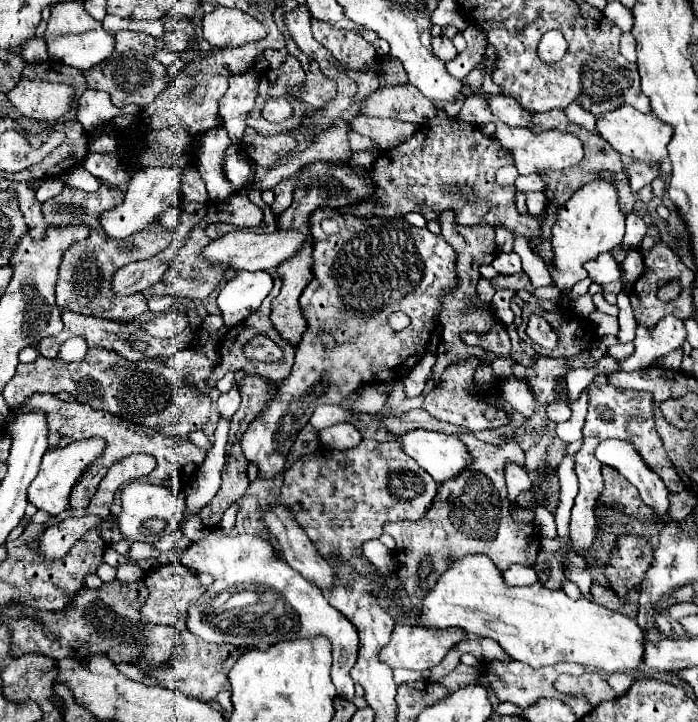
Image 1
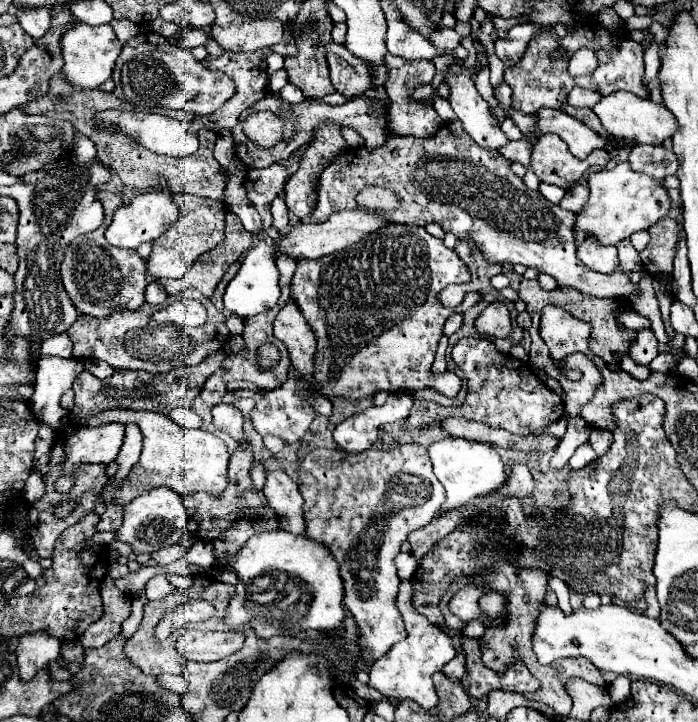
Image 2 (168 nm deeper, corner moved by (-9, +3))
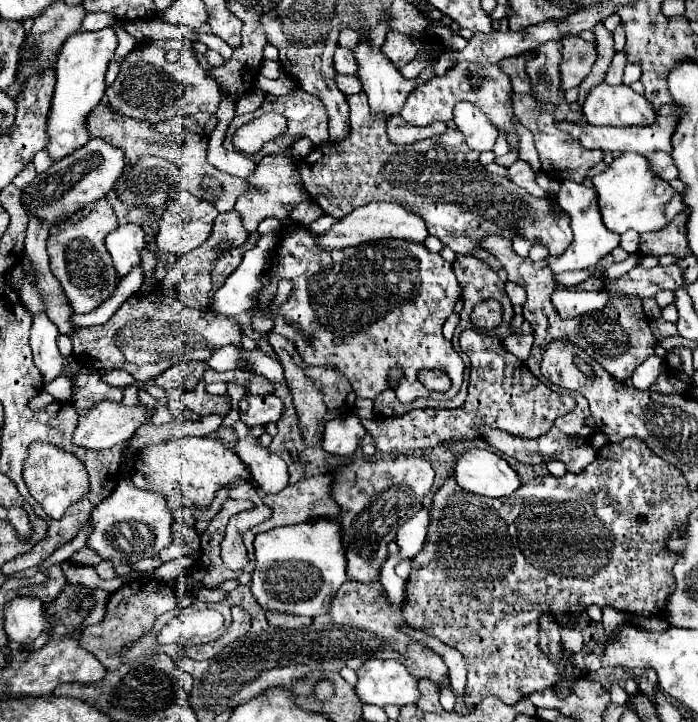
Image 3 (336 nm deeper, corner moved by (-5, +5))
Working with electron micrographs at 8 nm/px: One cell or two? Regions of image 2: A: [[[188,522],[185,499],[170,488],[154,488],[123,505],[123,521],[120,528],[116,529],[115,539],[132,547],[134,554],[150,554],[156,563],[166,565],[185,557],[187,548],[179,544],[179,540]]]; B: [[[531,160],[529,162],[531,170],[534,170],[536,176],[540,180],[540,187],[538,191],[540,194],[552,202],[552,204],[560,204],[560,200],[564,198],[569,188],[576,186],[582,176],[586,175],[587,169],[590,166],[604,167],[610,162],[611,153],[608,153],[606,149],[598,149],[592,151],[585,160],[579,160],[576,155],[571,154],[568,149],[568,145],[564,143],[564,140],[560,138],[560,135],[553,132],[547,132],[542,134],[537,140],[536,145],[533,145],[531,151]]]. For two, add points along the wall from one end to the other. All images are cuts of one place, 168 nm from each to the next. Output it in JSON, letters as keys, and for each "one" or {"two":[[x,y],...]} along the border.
{"A":{"two":[[178,543],[162,547],[150,554]]},"B":{"two":[[541,183],[552,183],[566,190]]}}

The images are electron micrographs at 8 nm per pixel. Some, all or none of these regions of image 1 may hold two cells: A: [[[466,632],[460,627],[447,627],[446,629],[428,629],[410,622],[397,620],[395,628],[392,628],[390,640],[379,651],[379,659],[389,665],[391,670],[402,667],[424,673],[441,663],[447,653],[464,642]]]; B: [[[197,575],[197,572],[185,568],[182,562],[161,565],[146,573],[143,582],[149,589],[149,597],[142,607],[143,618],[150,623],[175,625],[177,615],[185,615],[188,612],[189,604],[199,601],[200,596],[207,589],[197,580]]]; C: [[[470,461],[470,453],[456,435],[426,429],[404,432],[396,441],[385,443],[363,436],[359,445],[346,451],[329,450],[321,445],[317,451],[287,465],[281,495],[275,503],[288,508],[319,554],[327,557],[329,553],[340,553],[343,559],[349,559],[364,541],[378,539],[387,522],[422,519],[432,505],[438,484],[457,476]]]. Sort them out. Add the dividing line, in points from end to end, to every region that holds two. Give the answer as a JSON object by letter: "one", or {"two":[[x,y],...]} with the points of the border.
{"A":"one","B":"one","C":{"two":[[397,441],[401,449],[424,468],[437,484]]}}

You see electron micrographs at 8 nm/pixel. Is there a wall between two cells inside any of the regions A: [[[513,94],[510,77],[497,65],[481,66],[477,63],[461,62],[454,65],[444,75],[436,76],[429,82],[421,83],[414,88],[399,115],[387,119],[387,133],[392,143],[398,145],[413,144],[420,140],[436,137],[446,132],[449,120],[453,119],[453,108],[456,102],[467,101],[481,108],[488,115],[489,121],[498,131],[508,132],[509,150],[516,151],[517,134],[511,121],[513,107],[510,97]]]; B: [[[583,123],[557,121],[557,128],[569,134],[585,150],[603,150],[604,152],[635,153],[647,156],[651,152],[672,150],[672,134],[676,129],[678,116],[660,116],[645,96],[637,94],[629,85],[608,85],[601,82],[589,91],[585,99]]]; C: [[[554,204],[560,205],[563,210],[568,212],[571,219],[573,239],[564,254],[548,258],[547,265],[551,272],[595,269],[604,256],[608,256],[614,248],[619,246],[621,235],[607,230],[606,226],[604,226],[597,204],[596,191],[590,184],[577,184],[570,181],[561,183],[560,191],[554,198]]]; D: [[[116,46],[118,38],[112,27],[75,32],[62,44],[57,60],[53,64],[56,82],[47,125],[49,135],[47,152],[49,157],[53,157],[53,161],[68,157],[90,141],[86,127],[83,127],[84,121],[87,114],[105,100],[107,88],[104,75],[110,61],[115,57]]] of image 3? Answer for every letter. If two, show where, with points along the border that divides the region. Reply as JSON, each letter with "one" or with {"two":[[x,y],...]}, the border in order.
{"A":{"two":[[399,114],[411,125],[425,125],[437,120],[441,120],[444,123]]},"B":{"two":[[658,115],[650,124],[640,126],[598,126],[584,120]]},"C":"one","D":"one"}

